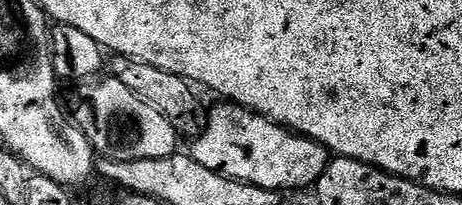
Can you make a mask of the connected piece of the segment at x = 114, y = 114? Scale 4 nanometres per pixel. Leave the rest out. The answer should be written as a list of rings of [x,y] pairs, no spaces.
[[[112,75],[103,76],[98,83],[90,93],[94,125],[85,126],[84,132],[99,158],[139,161],[164,159],[174,154],[179,148],[180,134],[172,127],[172,123],[168,123],[168,119],[164,119],[164,115],[160,115],[160,111],[156,111],[156,107],[148,107],[144,99],[132,95],[132,91],[128,91],[128,87],[124,87],[124,83]]]

